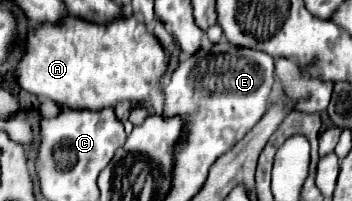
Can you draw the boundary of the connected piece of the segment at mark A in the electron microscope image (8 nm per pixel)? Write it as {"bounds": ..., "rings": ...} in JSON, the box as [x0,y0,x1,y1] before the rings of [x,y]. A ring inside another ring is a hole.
{"bounds":[16,16,168,110],"rings":[[[68,16],[64,24],[46,24],[30,32],[16,80],[20,88],[38,98],[50,98],[60,106],[102,110],[122,100],[144,102],[150,90],[162,88],[160,80],[168,62],[166,48],[134,16],[118,18],[106,26]]]}

